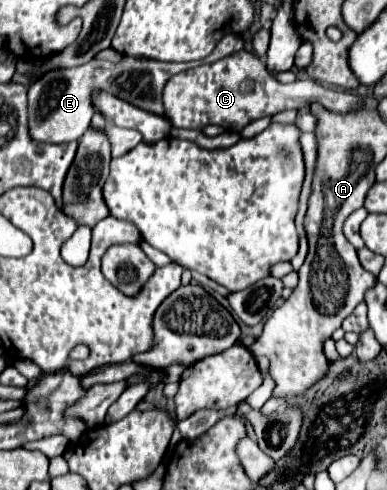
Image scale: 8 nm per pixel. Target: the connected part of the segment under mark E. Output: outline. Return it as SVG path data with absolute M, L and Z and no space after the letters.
M227 35L217 49L207 55L201 61L189 61L189 63L167 63L167 61L157 61L157 59L145 59L145 57L125 57L119 63L109 63L103 61L103 65L95 65L95 59L71 67L71 69L51 69L43 73L31 87L29 87L29 129L31 137L43 143L67 143L67 141L77 141L87 127L91 125L91 117L95 113L95 103L93 103L93 93L97 91L107 91L113 93L115 97L151 111L163 115L163 103L161 103L161 93L163 85L167 79L179 71L205 65L205 63L215 63L231 53L237 53L243 49L243 39L239 35Z

